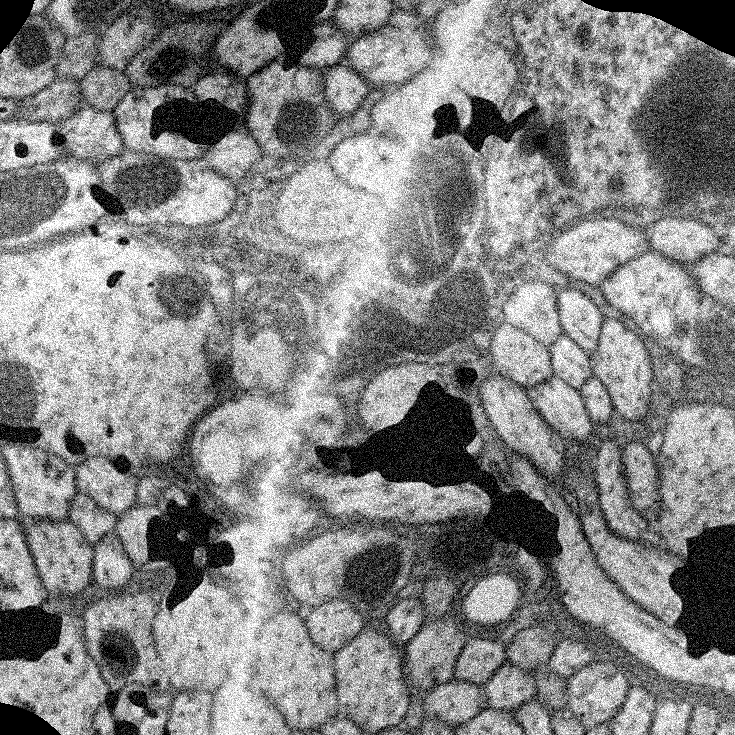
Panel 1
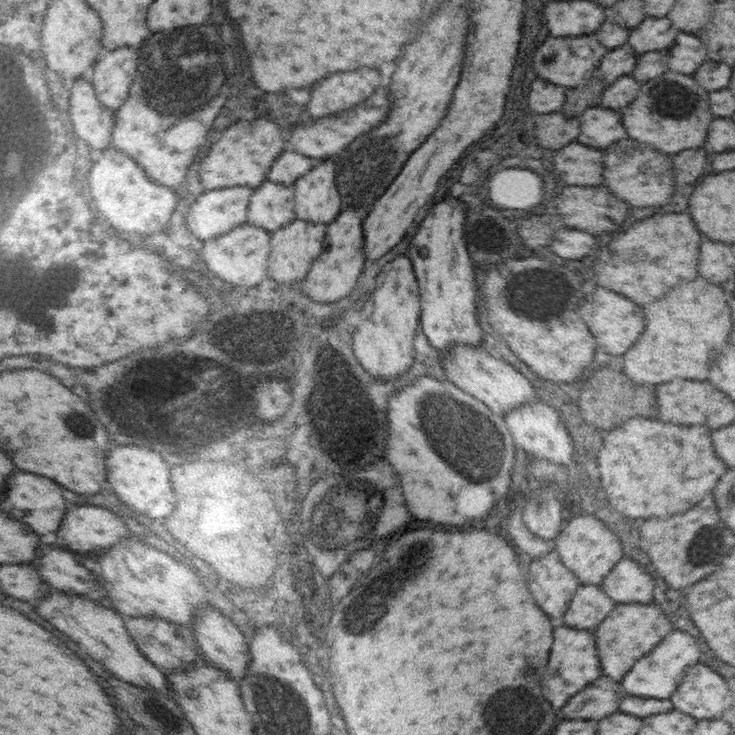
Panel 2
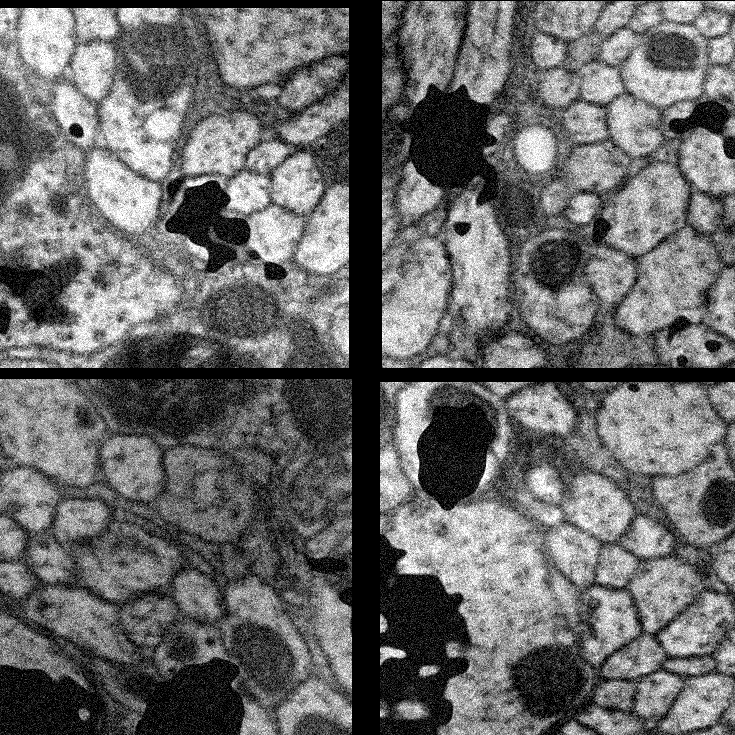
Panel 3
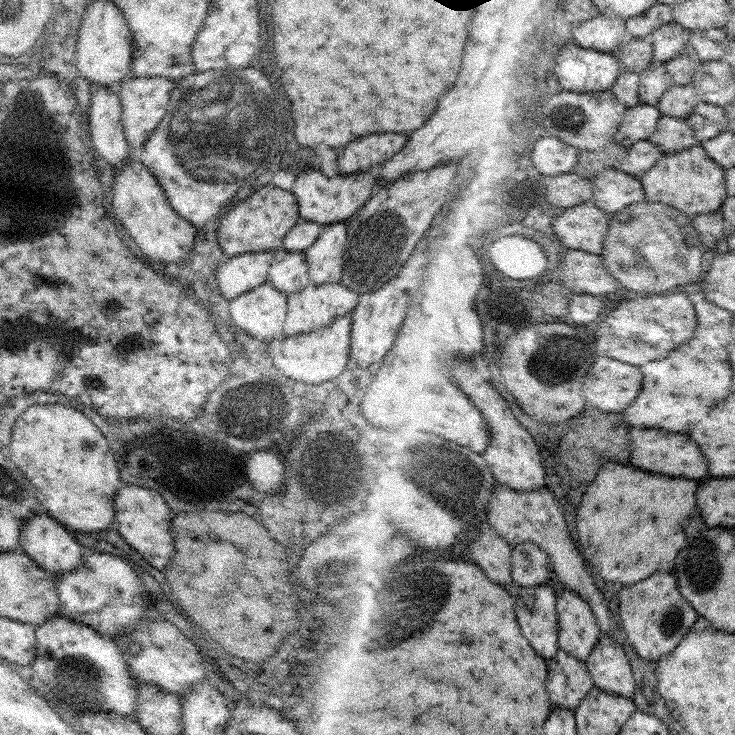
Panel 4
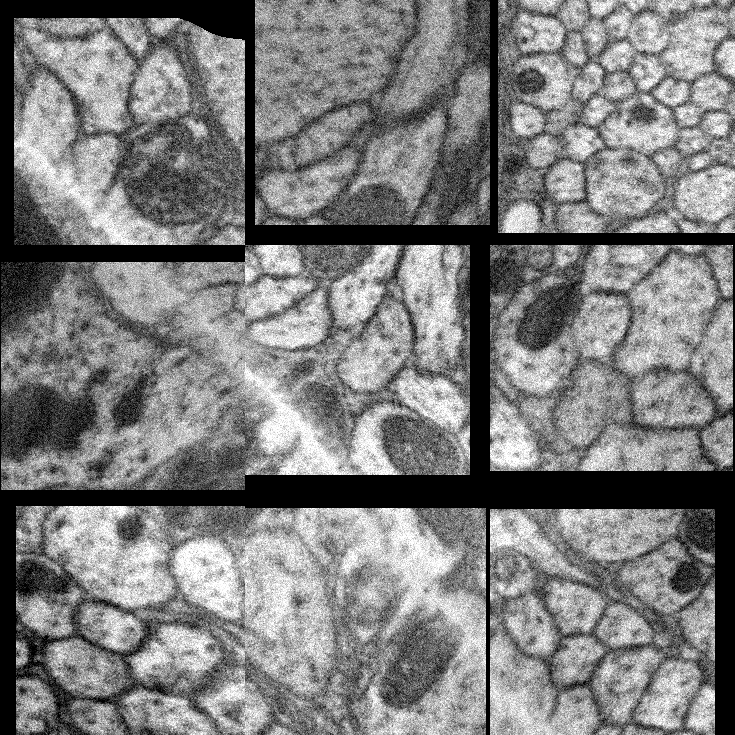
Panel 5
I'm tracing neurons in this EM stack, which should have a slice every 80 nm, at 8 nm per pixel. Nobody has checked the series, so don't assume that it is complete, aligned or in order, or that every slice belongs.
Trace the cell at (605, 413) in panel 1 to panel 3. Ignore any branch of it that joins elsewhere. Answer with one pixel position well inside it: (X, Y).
(268, 156)

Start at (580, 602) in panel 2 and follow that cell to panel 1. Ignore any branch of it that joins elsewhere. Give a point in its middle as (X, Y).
(91, 519)

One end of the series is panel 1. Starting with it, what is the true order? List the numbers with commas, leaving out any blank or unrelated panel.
1, 3, 2, 5, 4

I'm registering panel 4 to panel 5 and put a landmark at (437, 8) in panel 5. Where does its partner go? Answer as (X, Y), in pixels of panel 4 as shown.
(485, 62)

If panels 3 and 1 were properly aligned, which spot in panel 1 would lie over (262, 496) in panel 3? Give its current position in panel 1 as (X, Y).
(298, 264)

